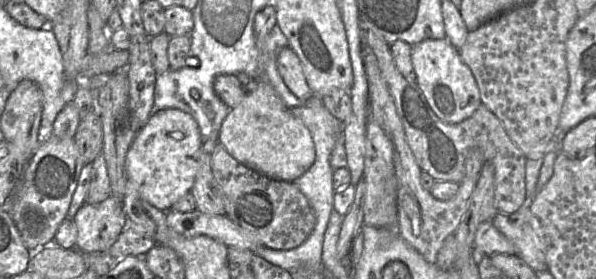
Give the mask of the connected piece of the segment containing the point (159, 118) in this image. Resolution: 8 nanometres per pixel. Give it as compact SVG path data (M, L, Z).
M175 108L152 113L137 133L126 155L127 178L136 184L140 195L149 204L161 211L169 211L178 200L191 192L199 170L198 156L203 142L198 124L189 113Z

